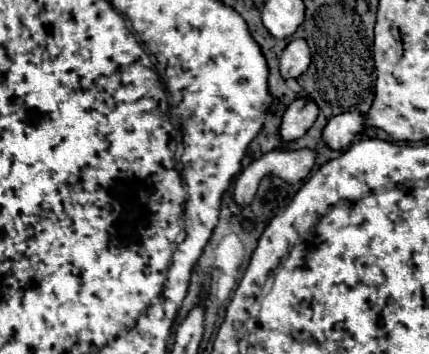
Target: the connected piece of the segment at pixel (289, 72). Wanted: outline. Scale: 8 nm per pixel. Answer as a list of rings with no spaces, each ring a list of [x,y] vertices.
[[[292,39],[280,57],[280,73],[284,79],[300,77],[310,65],[310,47],[304,39]]]

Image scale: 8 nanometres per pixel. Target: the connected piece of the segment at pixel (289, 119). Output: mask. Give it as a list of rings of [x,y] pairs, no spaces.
[[[300,97],[300,99],[292,101],[282,117],[282,127],[280,127],[282,139],[294,141],[294,139],[302,137],[314,125],[318,113],[320,113],[318,105],[308,97]]]

